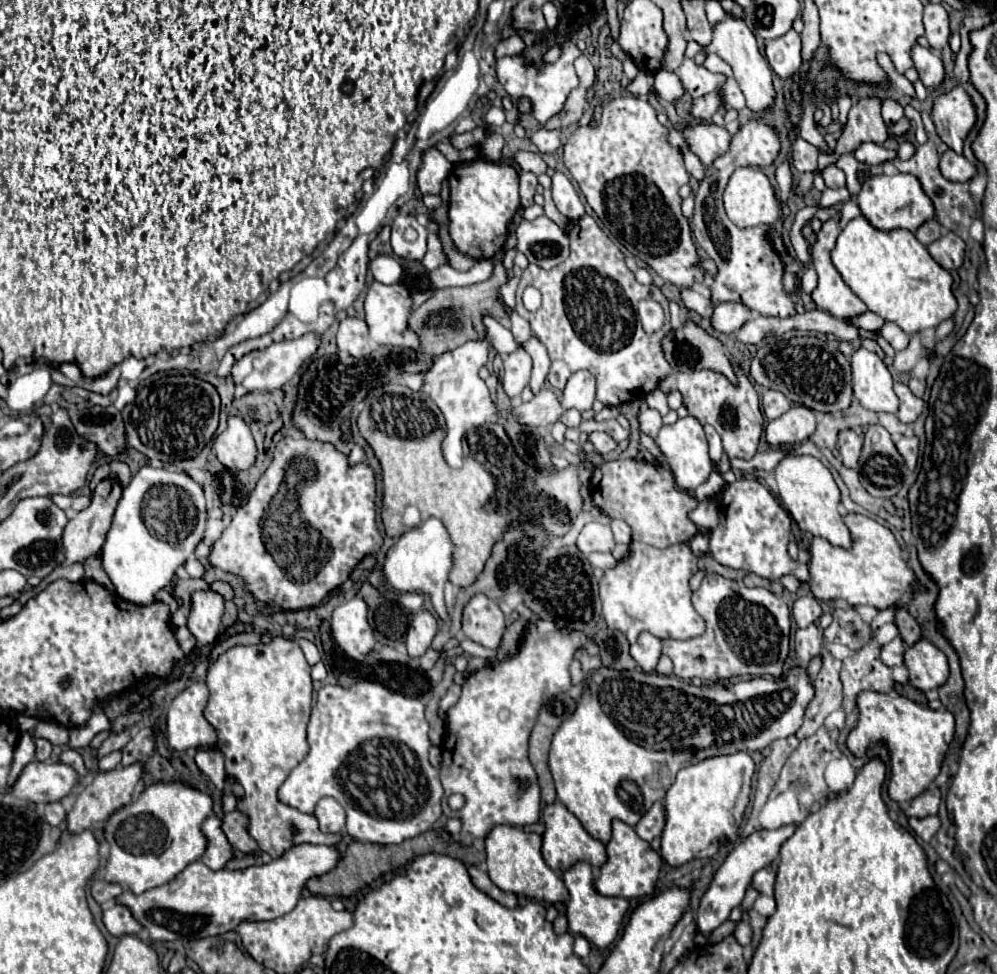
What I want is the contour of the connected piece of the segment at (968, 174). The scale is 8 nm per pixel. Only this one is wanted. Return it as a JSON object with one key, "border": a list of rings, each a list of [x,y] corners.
{"border":[[[946,151],[940,157],[940,173],[948,179],[948,181],[958,181],[958,183],[966,183],[976,175],[976,169],[972,163],[968,163],[964,159],[964,155],[956,155],[954,151]]]}

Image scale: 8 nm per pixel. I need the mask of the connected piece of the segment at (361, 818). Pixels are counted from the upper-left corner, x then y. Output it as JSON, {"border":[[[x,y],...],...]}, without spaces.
{"border":[[[358,681],[346,689],[340,685],[324,685],[318,691],[318,701],[312,707],[308,721],[308,743],[308,755],[292,769],[278,789],[278,797],[284,805],[304,813],[314,813],[316,803],[322,797],[334,797],[346,809],[348,835],[362,843],[380,845],[400,843],[426,833],[442,815],[440,799],[444,791],[438,771],[428,761],[428,721],[420,699],[404,697],[372,681]]]}

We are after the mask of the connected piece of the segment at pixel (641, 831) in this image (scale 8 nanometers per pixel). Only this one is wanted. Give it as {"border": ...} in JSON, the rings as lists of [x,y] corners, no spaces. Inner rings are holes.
{"border":[[[656,801],[650,807],[650,811],[638,821],[638,825],[634,829],[636,829],[636,833],[644,841],[652,841],[654,837],[658,837],[662,833],[664,821],[666,821],[666,817],[664,817],[664,805],[662,805],[662,801]]]}

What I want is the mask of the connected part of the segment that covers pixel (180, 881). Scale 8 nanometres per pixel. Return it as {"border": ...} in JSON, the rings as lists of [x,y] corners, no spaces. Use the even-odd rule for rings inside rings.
{"border":[[[304,843],[292,847],[268,865],[254,865],[244,871],[212,871],[202,861],[194,861],[170,883],[142,895],[124,891],[118,897],[118,903],[130,907],[132,915],[144,925],[144,929],[148,929],[152,939],[184,941],[184,923],[186,941],[222,935],[234,931],[242,921],[268,921],[290,913],[296,907],[306,881],[332,871],[340,857],[342,853],[332,845]]]}

